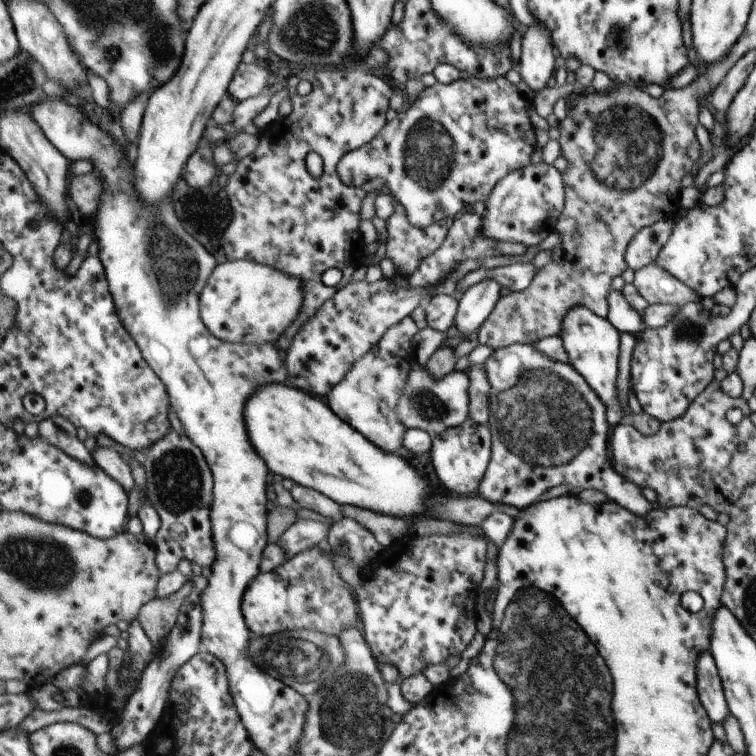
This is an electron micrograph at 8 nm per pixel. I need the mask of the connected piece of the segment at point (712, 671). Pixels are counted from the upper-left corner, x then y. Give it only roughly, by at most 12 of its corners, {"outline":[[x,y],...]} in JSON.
{"outline":[[711,652],[699,656],[699,700],[707,716],[721,724],[727,700]]}

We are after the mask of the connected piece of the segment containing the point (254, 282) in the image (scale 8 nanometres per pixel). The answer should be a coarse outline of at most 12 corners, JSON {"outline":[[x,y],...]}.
{"outline":[[235,260],[203,290],[221,340],[277,344],[301,314],[301,278]]}

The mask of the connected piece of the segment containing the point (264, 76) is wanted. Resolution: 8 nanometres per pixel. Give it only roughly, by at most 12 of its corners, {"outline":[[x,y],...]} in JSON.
{"outline":[[239,64],[229,94],[237,104],[267,92],[265,68]]}

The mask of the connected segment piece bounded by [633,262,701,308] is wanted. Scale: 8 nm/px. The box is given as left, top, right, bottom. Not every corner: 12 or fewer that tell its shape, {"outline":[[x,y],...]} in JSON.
{"outline":[[655,262],[633,286],[649,306],[699,304],[701,296]]}

